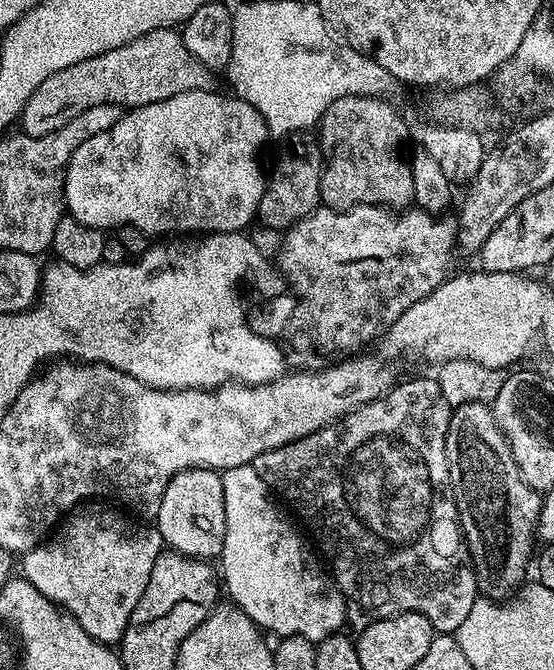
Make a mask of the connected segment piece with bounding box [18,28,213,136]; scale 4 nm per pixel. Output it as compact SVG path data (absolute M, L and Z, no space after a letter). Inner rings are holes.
M159 28L126 46L118 46L118 50L110 50L106 54L98 54L94 58L86 58L86 62L78 62L74 66L66 66L66 70L58 70L30 94L24 104L24 110L18 117L18 128L25 136L45 136L78 118L90 106L114 104L124 110L141 108L154 102L162 102L166 98L174 98L183 92L199 92L213 87L213 76L191 55L184 45L183 35L176 28Z

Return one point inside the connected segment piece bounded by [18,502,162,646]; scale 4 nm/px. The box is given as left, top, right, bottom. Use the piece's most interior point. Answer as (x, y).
(94, 567)

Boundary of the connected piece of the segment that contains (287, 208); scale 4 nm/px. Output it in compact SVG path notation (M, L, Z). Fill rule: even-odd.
M300 138L292 144L292 156L284 156L269 171L266 176L264 193L256 207L255 219L261 220L268 228L280 228L287 230L297 224L302 218L306 218L311 212L315 212L320 199L320 169L322 157L320 145L315 139L300 141Z

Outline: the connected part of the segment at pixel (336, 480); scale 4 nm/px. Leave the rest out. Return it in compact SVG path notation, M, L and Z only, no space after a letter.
M435 379L408 380L397 388L396 385L389 387L383 396L355 408L339 422L319 428L291 444L266 450L251 462L258 478L296 511L295 519L300 519L316 539L332 571L330 579L344 596L353 629L362 629L373 620L385 620L403 612L417 612L428 619L433 633L455 634L466 620L470 606L478 599L478 581L464 537L460 535L456 507L452 504L436 508L438 520L432 524L428 538L418 534L422 532L418 530L418 520L412 520L414 516L418 518L414 514L414 510L418 512L418 498L414 502L410 492L418 488L418 480L447 481L444 435L449 415L450 407L443 400Z

